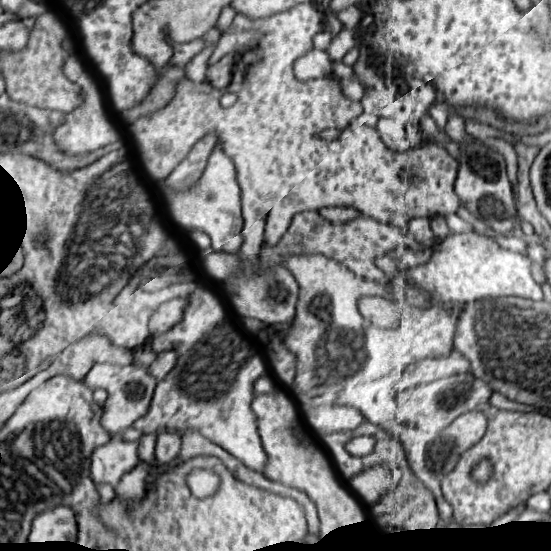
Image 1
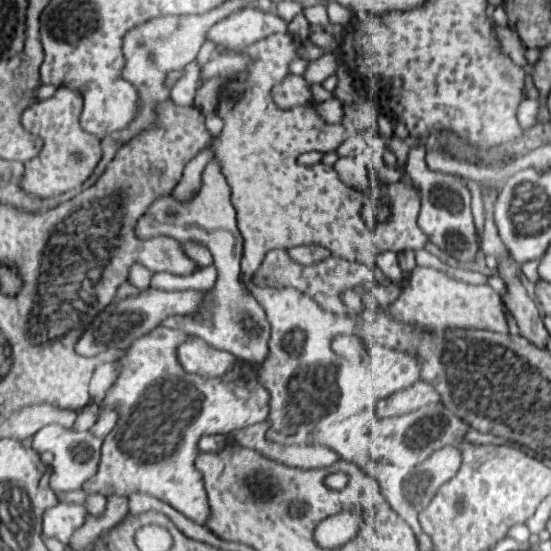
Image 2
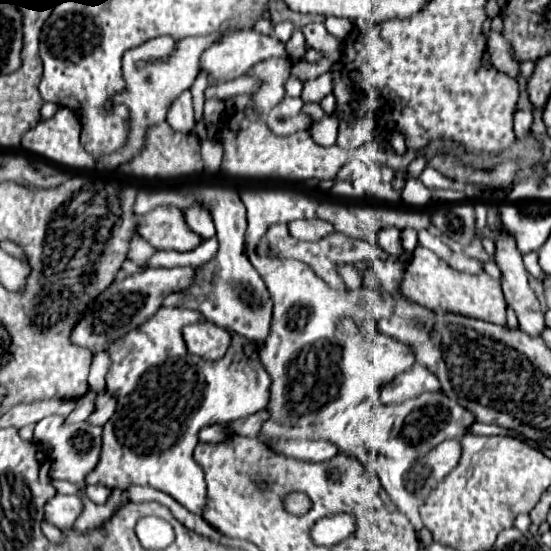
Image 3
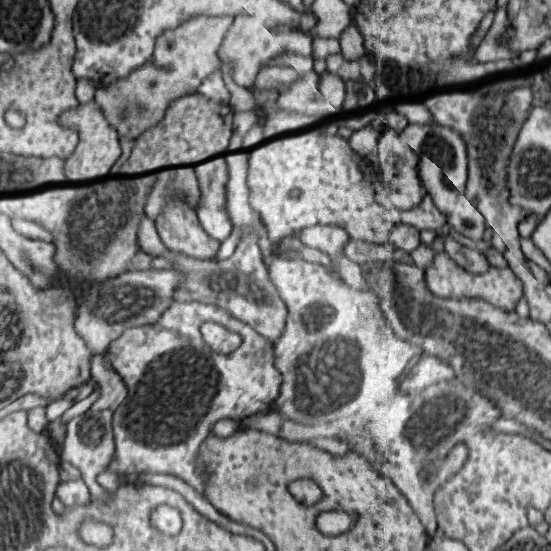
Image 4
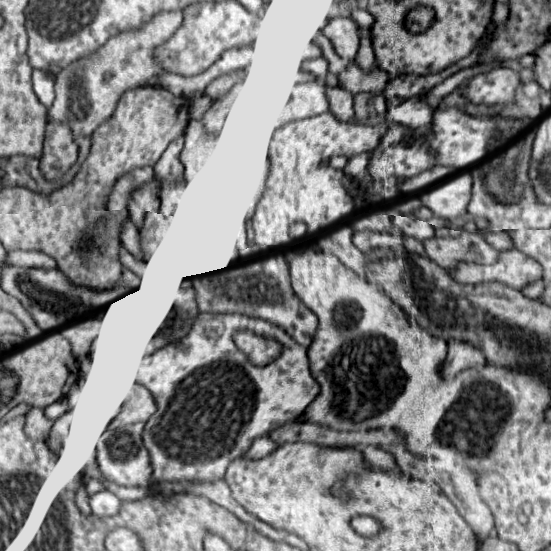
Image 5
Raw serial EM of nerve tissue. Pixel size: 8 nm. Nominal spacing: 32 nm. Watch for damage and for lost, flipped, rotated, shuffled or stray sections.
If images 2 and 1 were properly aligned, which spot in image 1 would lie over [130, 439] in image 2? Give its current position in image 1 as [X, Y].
[184, 380]

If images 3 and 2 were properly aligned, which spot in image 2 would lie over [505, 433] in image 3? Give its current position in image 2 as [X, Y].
[504, 442]

